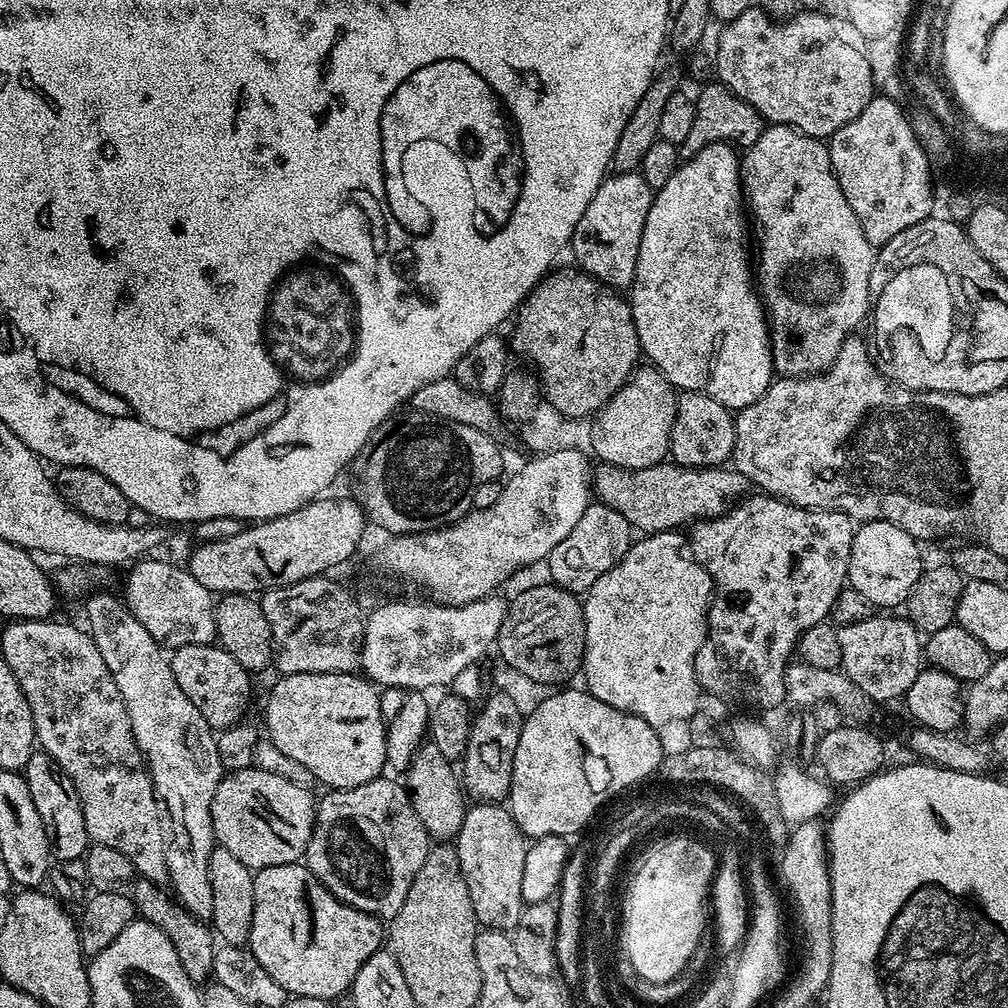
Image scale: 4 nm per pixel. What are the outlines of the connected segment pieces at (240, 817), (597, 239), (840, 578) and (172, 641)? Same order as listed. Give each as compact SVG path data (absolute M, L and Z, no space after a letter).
M255 766L223 775L212 806L216 844L253 870L303 861L316 825L318 800L310 793L308 788Z
M639 171L616 172L605 178L594 198L590 198L590 206L586 206L586 214L582 214L572 235L570 248L576 251L575 263L610 288L631 289L632 279L636 277L638 246L642 242L642 230L646 226L646 214L650 214L653 195L654 189L641 178Z
M755 495L741 499L735 506L729 507L723 516L697 520L691 525L690 555L708 571L714 589L712 604L708 607L708 633L696 655L694 670L697 682L707 695L709 692L710 695L717 696L718 699L725 700L728 704L745 704L748 708L776 708L780 703L782 705L785 703L786 678L784 672L797 651L802 634L806 634L806 630L810 630L810 626L823 624L833 615L835 602L839 598L840 592L846 587L854 521L845 512L799 508L789 504L787 500L777 500L775 496Z
M141 558L127 569L122 600L138 620L168 650L187 644L211 644L216 640L216 600L198 578L189 574L187 567L171 564L168 560Z

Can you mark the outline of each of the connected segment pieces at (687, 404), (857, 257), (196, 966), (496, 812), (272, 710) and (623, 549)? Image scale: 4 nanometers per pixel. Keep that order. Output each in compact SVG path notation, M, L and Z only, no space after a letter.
M680 392L676 402L676 417L672 427L670 456L681 468L714 468L732 459L736 421L722 402L714 402L701 392Z
M768 124L764 133L754 142L754 146L746 149L742 156L742 187L746 197L746 208L760 225L756 232L760 235L760 264L754 268L754 284L760 293L761 301L770 317L772 338L772 366L781 377L785 376L814 376L824 372L838 358L838 350L842 350L842 342L853 335L870 312L870 274L872 263L876 260L874 246L866 238L859 218L850 210L850 202L846 202L846 194L842 194L842 186L838 186L838 178L832 169L827 143L823 139L807 136L797 128L785 124Z
M143 878L133 879L130 884L130 895L137 913L143 919L162 929L166 938L170 938L178 954L178 962L182 962L182 970L186 970L186 974L193 982L201 982L200 980L204 979L207 981L213 975L212 963L218 947L217 937L207 923L192 916L184 905L173 899L171 895L168 897L164 891L161 885Z
M476 802L465 811L460 833L454 837L454 847L458 862L461 863L461 872L466 880L470 901L473 903L476 921L480 926L497 930L515 929L516 923L520 920L520 915L524 912L522 866L526 866L528 845L529 841L526 839L523 830L514 822L511 811L503 803Z
M350 672L326 674L281 675L280 681L268 696L264 720L268 723L267 739L271 740L286 758L294 758L310 770L313 781L321 780L328 790L362 786L371 780L381 779L386 768L386 720L379 710L380 692L363 675Z
M599 502L589 503L582 518L578 518L578 526L574 526L574 530L570 530L570 534L566 534L566 538L562 538L562 542L558 542L558 546L554 546L554 550L550 550L546 567L548 567L549 574L552 575L549 576L551 583L555 584L557 588L565 588L568 592L587 593L588 588L594 586L594 582L598 582L598 578L602 578L602 574L606 574L606 570L610 570L628 553L633 543L634 529L626 522L626 518L622 518L622 514L618 514L618 510Z

